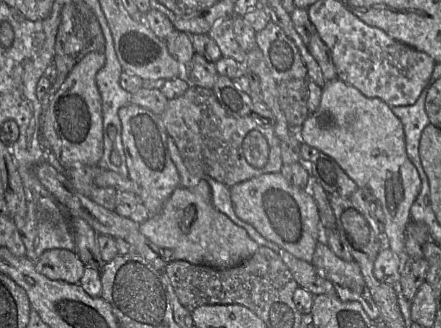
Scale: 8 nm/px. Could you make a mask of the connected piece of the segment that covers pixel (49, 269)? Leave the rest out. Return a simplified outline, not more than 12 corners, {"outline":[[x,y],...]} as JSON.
{"outline":[[47,250],[32,264],[45,277],[79,283],[86,268],[75,252]]}

